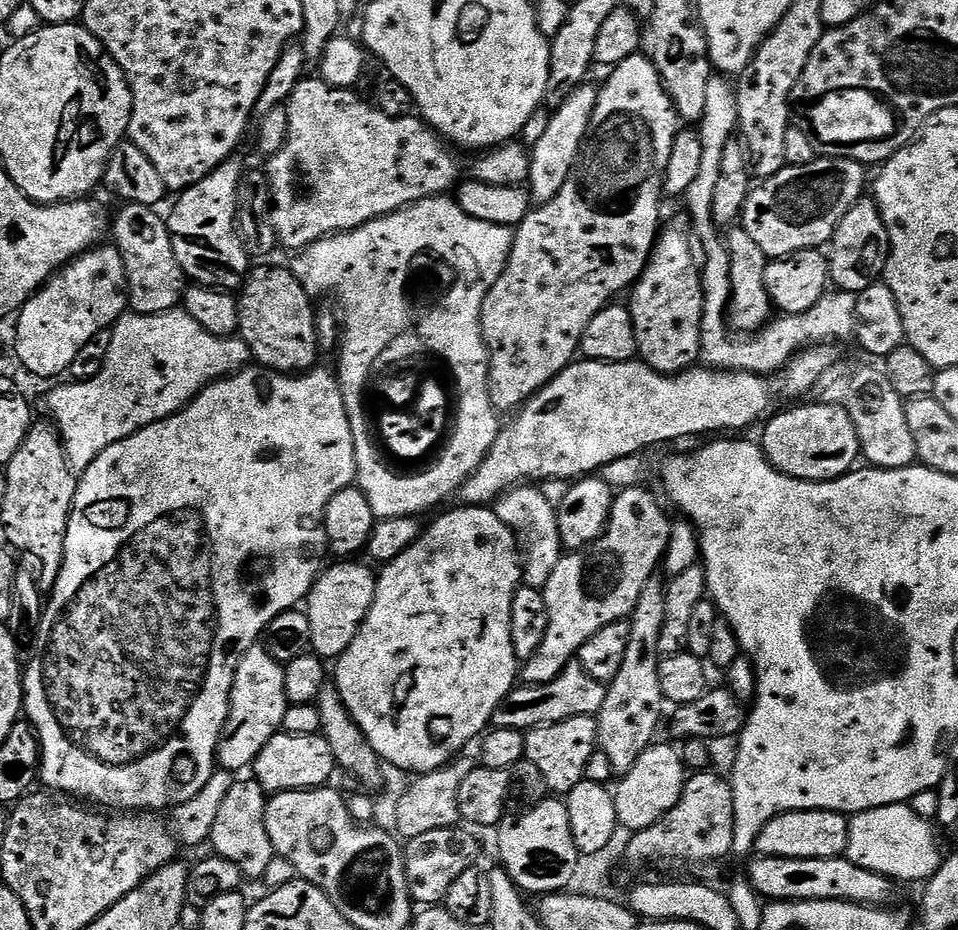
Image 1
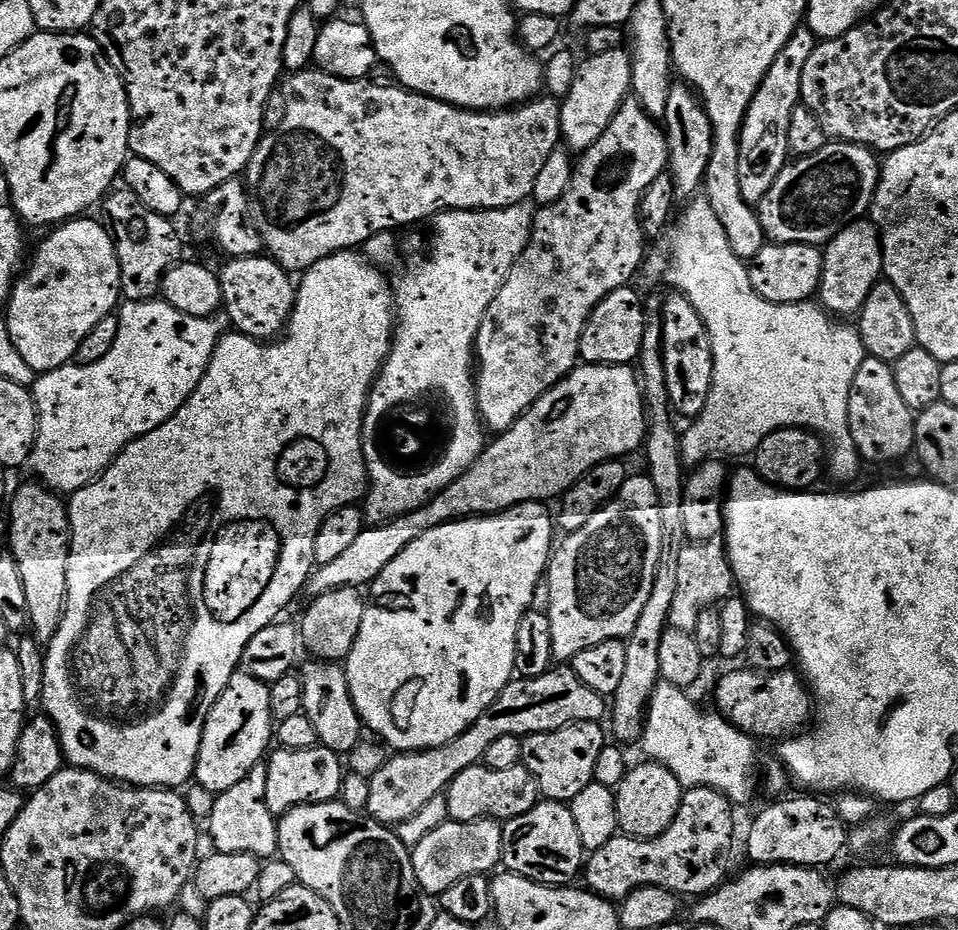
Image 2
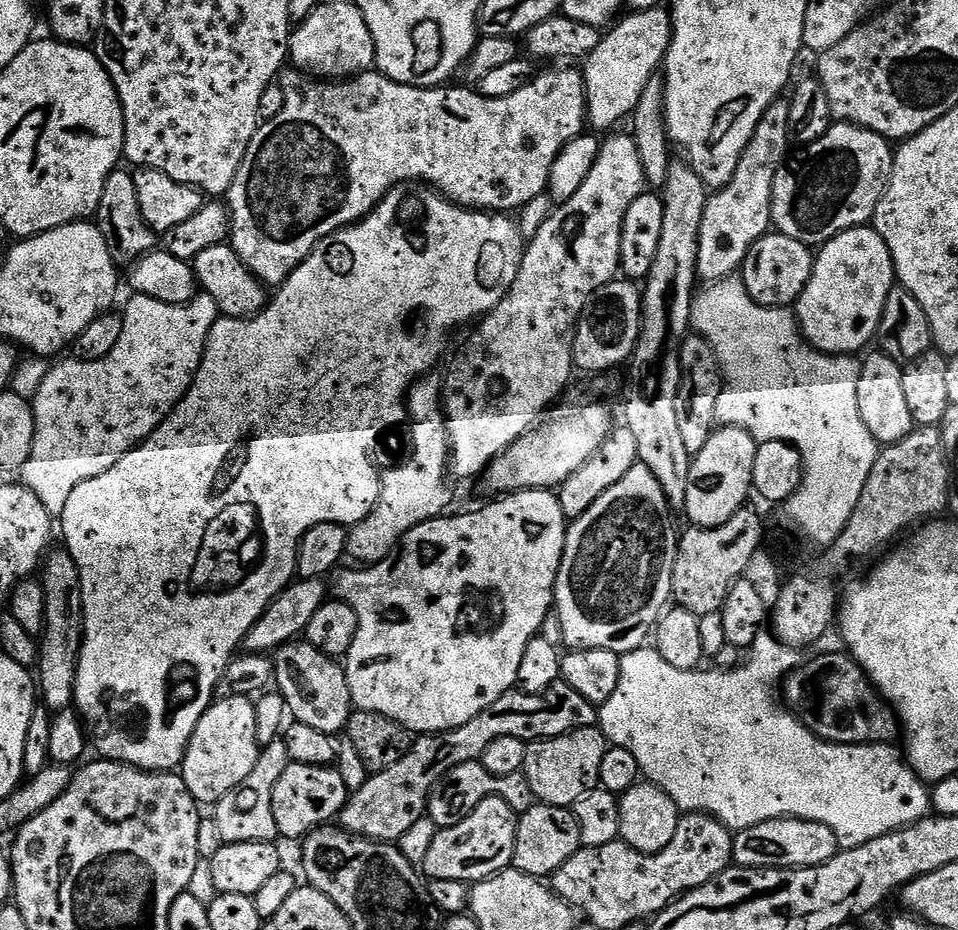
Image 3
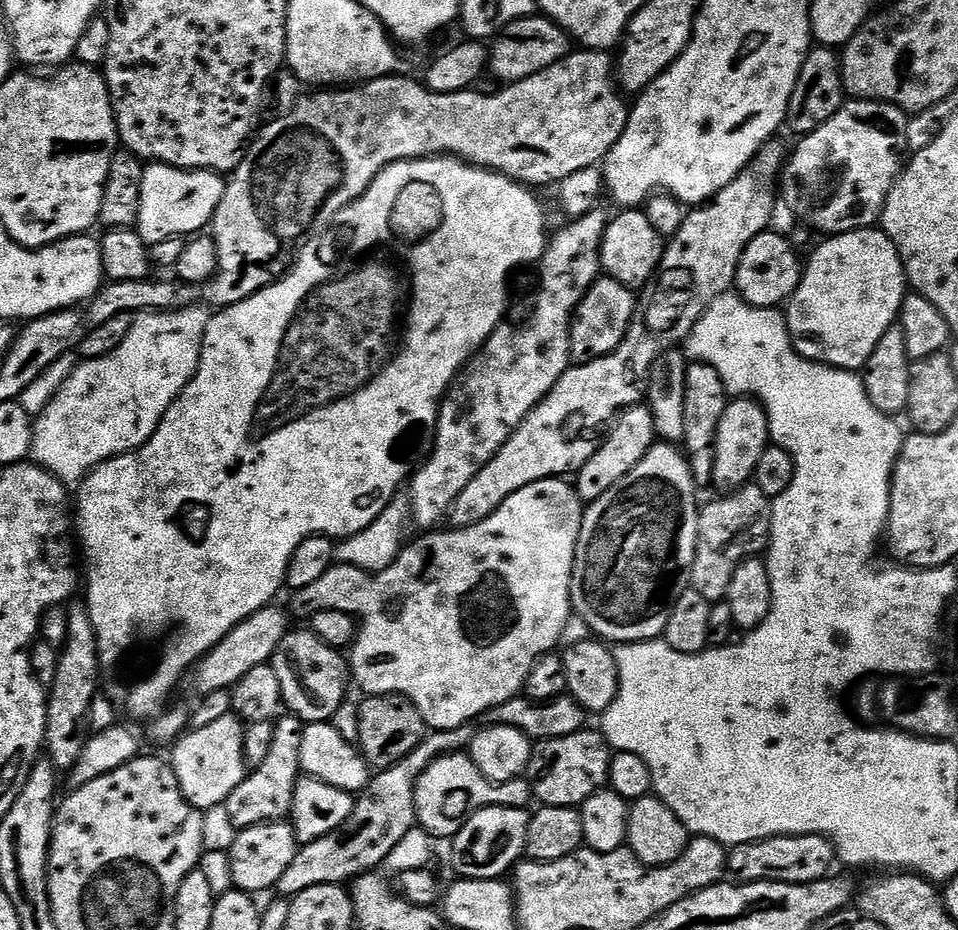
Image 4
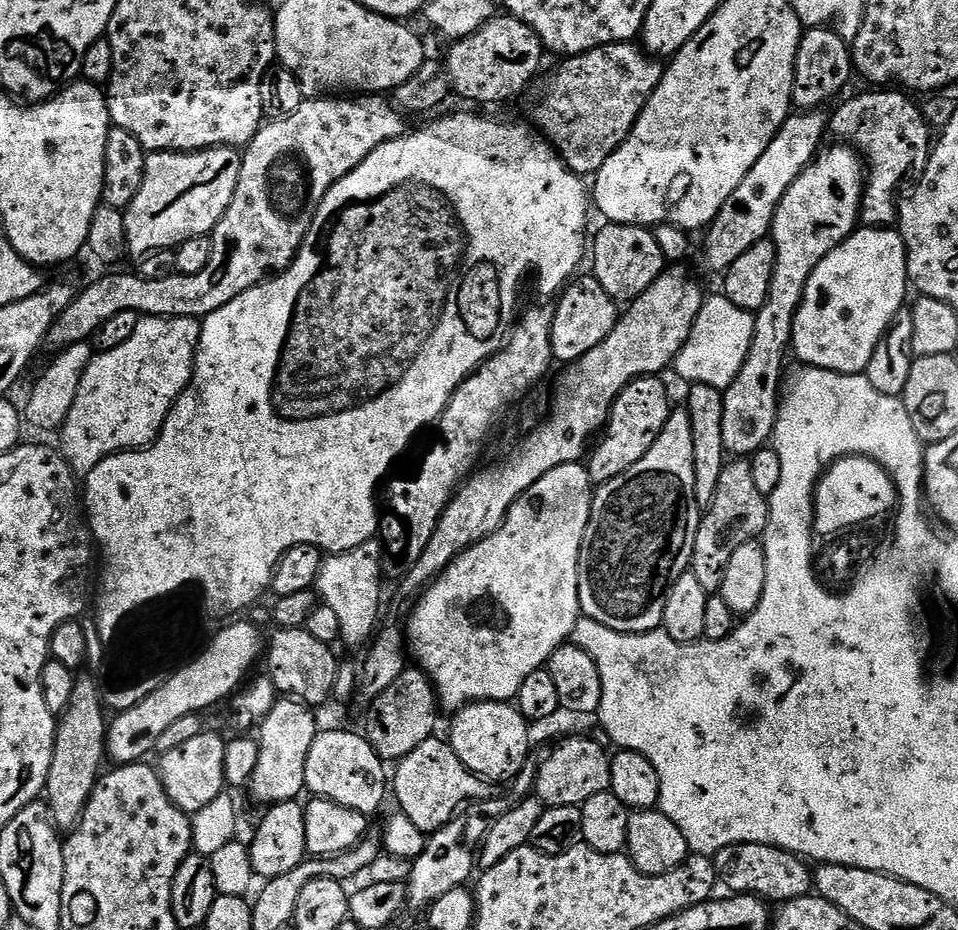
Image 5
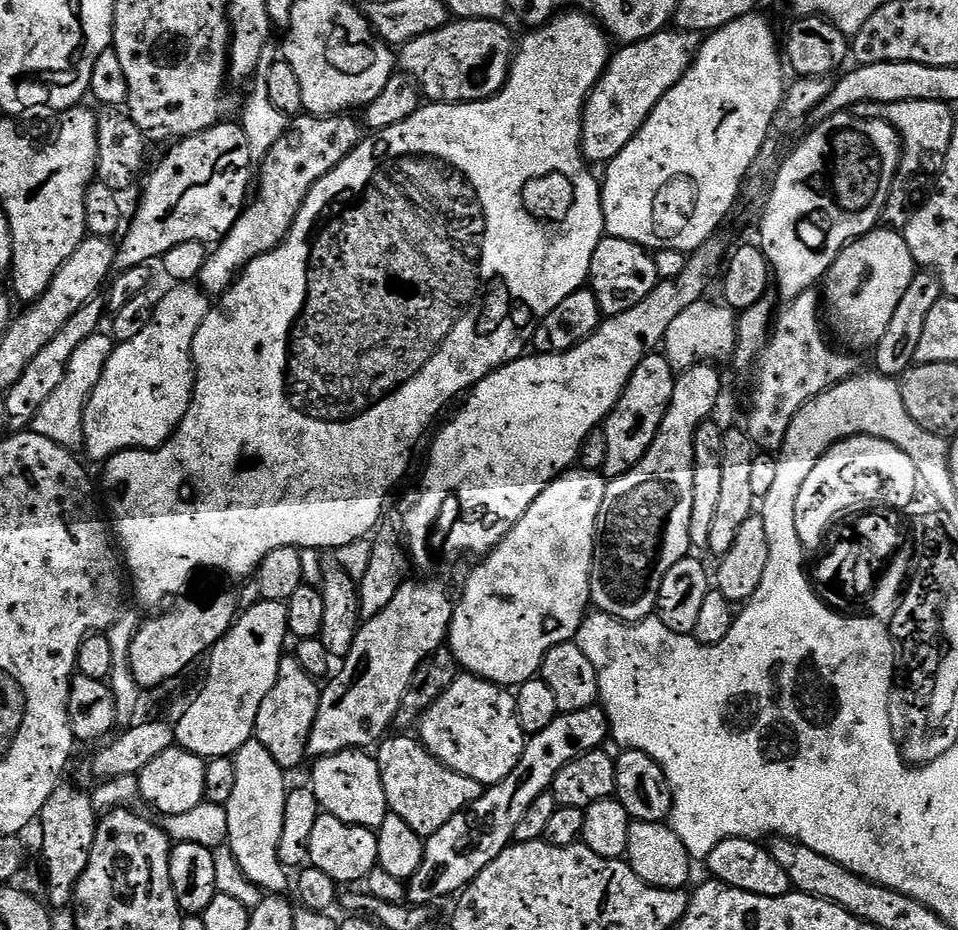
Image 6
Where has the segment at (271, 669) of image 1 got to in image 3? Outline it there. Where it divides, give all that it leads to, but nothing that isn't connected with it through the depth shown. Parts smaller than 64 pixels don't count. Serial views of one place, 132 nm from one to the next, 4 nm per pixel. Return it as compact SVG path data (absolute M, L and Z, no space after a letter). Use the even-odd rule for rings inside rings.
M246 696L217 699L208 707L206 714L202 714L194 734L188 740L182 765L188 792L197 804L215 806L223 796L230 794L230 790L234 790L234 786L238 786L238 782L243 782L250 775L250 770L254 770L261 747L255 703Z

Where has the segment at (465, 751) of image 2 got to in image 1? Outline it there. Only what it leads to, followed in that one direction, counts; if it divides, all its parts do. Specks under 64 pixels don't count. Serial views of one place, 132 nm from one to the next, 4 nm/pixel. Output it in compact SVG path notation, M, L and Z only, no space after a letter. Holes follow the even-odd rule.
M579 662L567 664L554 678L545 684L535 686L517 686L494 710L492 728L518 728L527 730L541 728L554 722L562 722L566 718L579 716L597 716L602 710L602 702L606 702L607 687L598 678L590 678Z

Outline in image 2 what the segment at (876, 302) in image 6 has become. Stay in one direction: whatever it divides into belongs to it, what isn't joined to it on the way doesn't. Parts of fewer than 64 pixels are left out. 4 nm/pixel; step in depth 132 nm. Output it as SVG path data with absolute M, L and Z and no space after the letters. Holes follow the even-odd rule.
M875 223L849 224L833 240L828 241L823 254L824 269L820 279L819 303L837 318L855 317L866 302L872 287L882 280L884 249L880 246L880 233Z

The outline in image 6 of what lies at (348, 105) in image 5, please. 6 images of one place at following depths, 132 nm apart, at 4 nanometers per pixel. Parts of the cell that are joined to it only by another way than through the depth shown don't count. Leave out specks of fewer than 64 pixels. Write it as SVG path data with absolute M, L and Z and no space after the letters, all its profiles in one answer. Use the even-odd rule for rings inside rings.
M301 114L291 121L290 127L278 142L268 151L268 155L263 157L261 166L258 168L258 184L260 180L260 193L245 207L240 217L234 222L234 226L224 235L224 239L219 241L209 251L206 266L202 266L199 287L209 294L223 294L232 287L237 276L244 271L246 265L254 258L258 258L267 252L273 252L288 236L288 231L292 229L294 218L306 202L306 194L310 194L312 187L317 184L338 162L342 162L352 151L360 145L362 131L360 124L356 120L351 120L351 115L337 114L335 116L310 116Z

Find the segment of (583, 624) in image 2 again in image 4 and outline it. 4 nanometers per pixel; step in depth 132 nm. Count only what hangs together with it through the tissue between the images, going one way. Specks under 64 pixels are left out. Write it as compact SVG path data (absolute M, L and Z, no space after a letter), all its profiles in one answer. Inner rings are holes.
M657 442L622 482L585 507L572 571L572 606L593 637L613 645L663 637L674 602L690 584L700 521L696 492L688 457L675 444Z

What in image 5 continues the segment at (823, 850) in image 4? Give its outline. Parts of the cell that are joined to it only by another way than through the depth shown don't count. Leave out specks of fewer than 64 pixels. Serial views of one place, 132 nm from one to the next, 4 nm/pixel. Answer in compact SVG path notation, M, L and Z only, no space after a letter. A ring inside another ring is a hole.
M735 844L716 853L716 875L732 894L758 896L765 902L787 902L809 895L814 888L814 872L809 861L774 846Z

